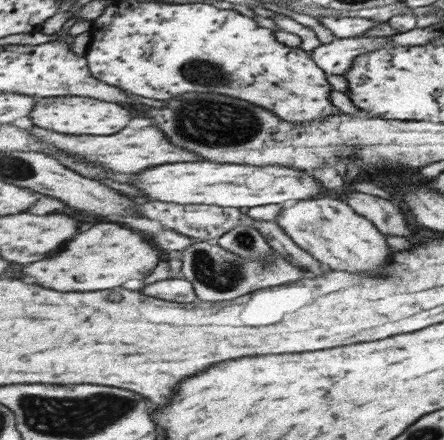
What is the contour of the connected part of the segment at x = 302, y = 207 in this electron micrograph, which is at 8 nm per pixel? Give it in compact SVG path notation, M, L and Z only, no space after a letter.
M321 197L289 203L279 213L277 223L303 250L307 250L328 269L381 272L391 256L391 248L377 226L360 215L343 197Z

